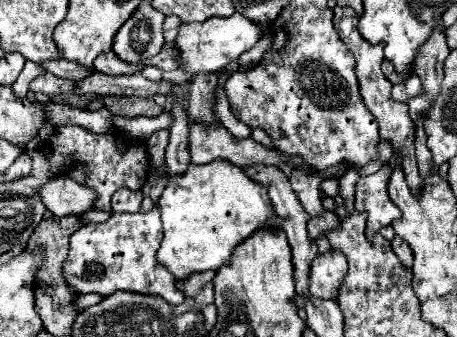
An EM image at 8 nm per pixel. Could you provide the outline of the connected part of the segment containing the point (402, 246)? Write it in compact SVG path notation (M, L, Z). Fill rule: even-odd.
M394 237L392 239L392 251L398 255L398 259L406 265L406 267L412 267L412 249L402 241L402 237Z

